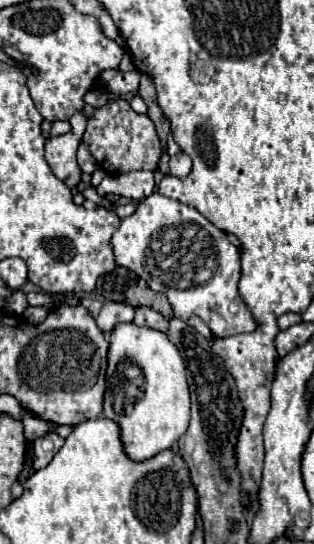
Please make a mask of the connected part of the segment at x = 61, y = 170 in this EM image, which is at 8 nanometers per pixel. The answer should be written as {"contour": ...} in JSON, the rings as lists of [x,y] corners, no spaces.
{"contour":[[[77,113],[77,121],[73,119],[73,129],[67,135],[59,135],[53,139],[47,139],[45,145],[45,159],[57,179],[61,179],[69,189],[75,189],[81,183],[81,169],[77,165],[77,147],[85,133],[85,121],[87,117],[83,113]]]}

